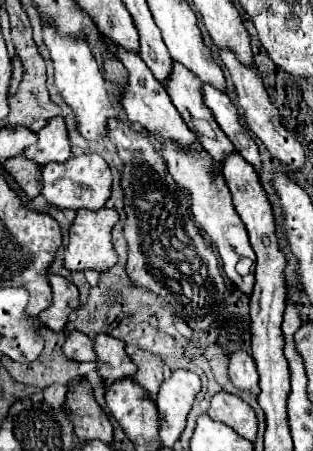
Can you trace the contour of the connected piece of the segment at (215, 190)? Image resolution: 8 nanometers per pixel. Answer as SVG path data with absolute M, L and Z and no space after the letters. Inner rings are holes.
M165 142L161 148L169 174L175 180L175 184L191 194L191 210L193 218L199 224L201 230L209 234L209 238L215 242L217 252L223 260L225 276L245 294L251 298L253 292L253 268L255 268L255 252L249 244L249 236L245 232L245 224L241 224L241 218L235 212L235 206L231 202L229 188L223 180L221 166L217 166L205 148L197 146L193 150L181 150L175 146L175 142ZM245 262L245 264L241 264Z

